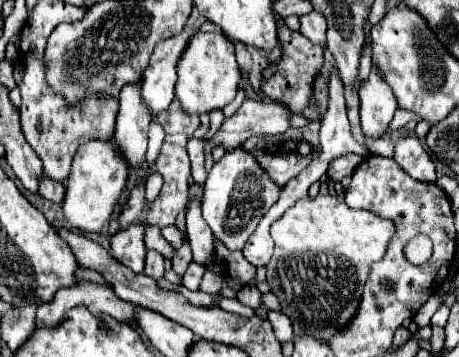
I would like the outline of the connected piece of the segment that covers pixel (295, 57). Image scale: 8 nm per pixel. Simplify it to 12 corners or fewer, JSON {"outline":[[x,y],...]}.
{"outline":[[277,17],[283,57],[267,99],[301,113],[323,67],[323,45]]}

